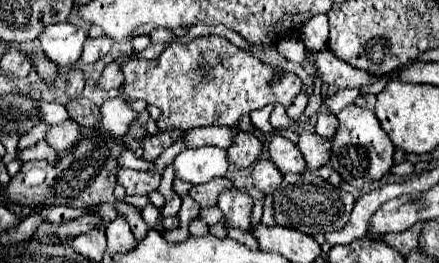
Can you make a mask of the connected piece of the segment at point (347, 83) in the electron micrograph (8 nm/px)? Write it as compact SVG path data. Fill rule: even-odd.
M329 50L313 52L313 58L315 58L317 74L321 76L321 80L325 84L335 84L337 88L359 88L359 86L373 84L381 78L381 76L375 76L365 70L357 70L357 68L349 66L347 62L333 56L333 52L329 52Z

